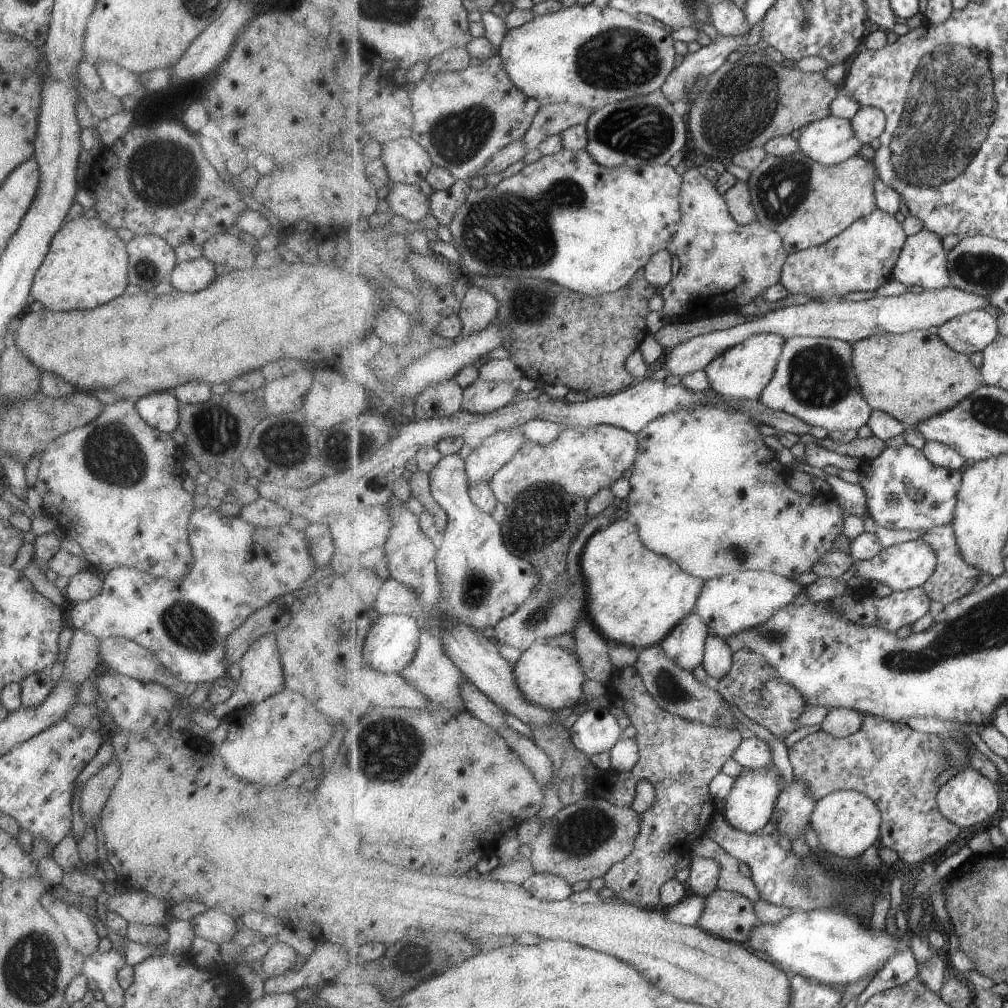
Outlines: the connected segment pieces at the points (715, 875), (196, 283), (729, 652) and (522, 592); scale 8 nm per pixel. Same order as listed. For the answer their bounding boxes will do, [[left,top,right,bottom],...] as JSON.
[[688,856,722,896],[170,257,216,292],[704,633,735,680],[431,455,544,629]]

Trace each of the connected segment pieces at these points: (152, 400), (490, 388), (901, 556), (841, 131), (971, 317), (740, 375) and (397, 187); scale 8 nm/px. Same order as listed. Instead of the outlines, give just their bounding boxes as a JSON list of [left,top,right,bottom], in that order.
[[135,390,180,434],[463,378,520,414],[856,538,938,591],[799,115,864,166],[939,309,1001,355],[707,333,787,400],[385,183,433,222]]

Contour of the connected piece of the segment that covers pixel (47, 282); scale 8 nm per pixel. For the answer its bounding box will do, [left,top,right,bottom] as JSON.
[31,217,129,311]

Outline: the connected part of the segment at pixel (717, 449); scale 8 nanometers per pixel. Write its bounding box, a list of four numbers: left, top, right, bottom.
[628,403,847,580]

